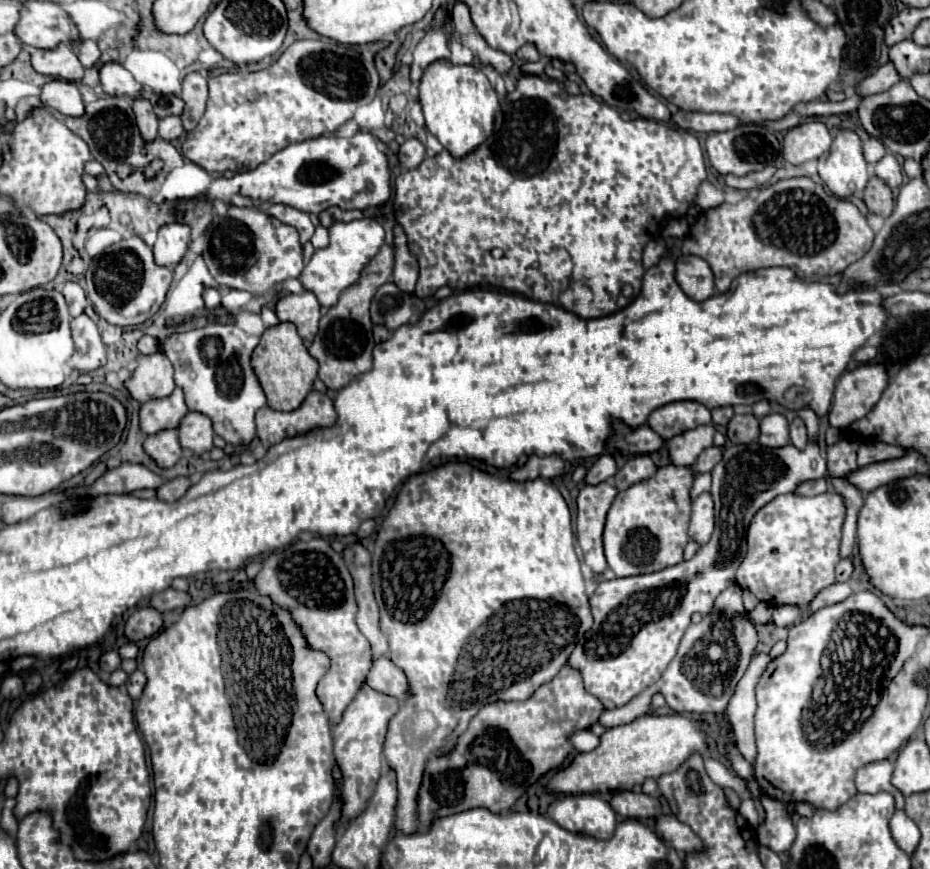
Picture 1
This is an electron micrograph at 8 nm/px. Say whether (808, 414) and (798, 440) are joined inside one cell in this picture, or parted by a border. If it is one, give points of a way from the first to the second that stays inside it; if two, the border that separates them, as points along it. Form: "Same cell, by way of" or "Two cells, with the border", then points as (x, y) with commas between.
Two cells, with the border (797, 416), (800, 417), (802, 421), (804, 421), (805, 426), (807, 427), (806, 440)

